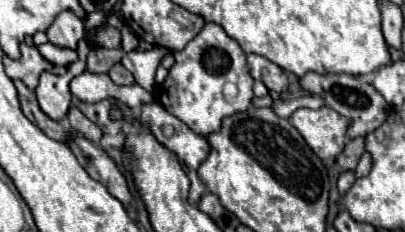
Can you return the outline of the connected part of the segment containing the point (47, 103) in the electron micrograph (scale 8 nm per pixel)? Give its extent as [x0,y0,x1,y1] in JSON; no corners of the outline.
[36,39,90,119]

